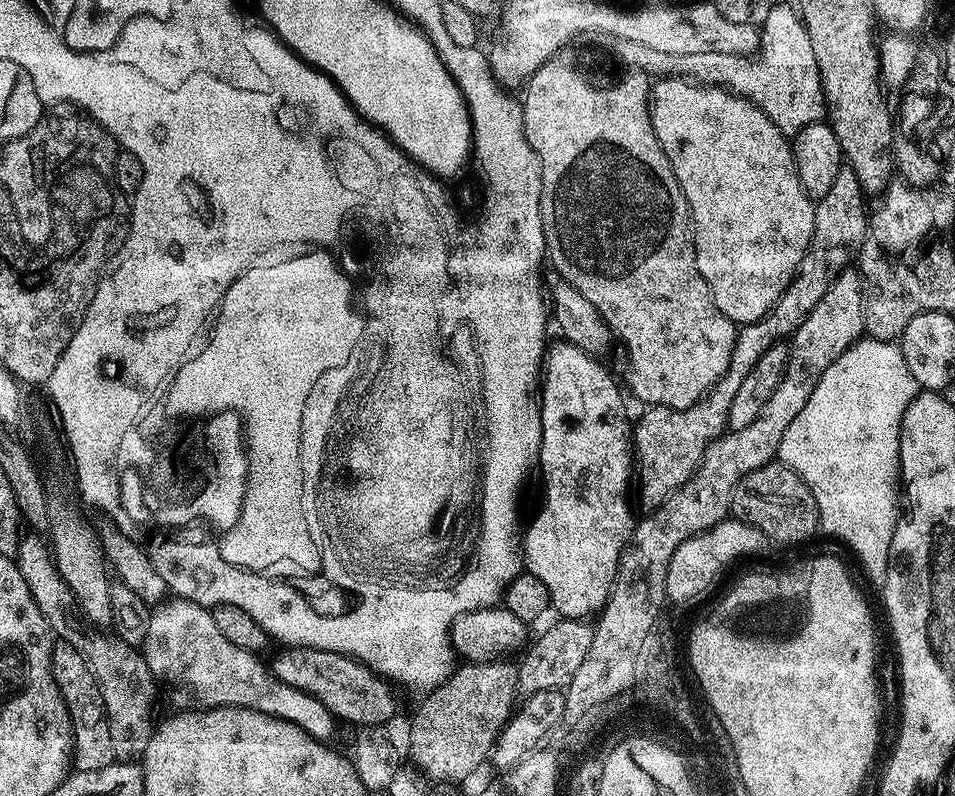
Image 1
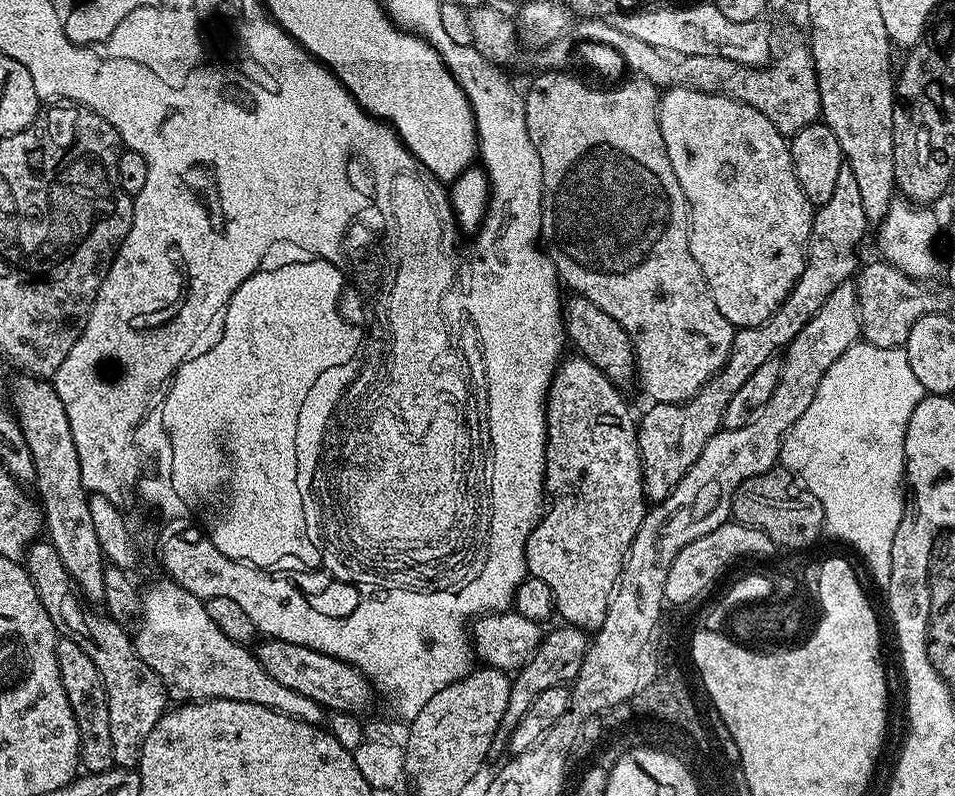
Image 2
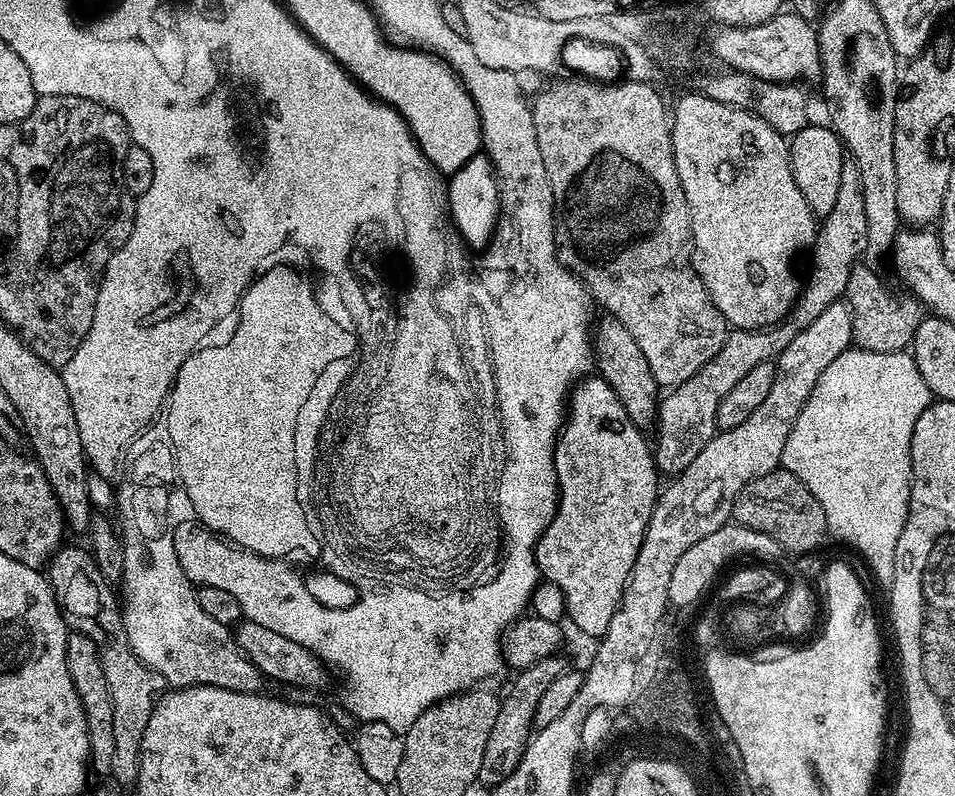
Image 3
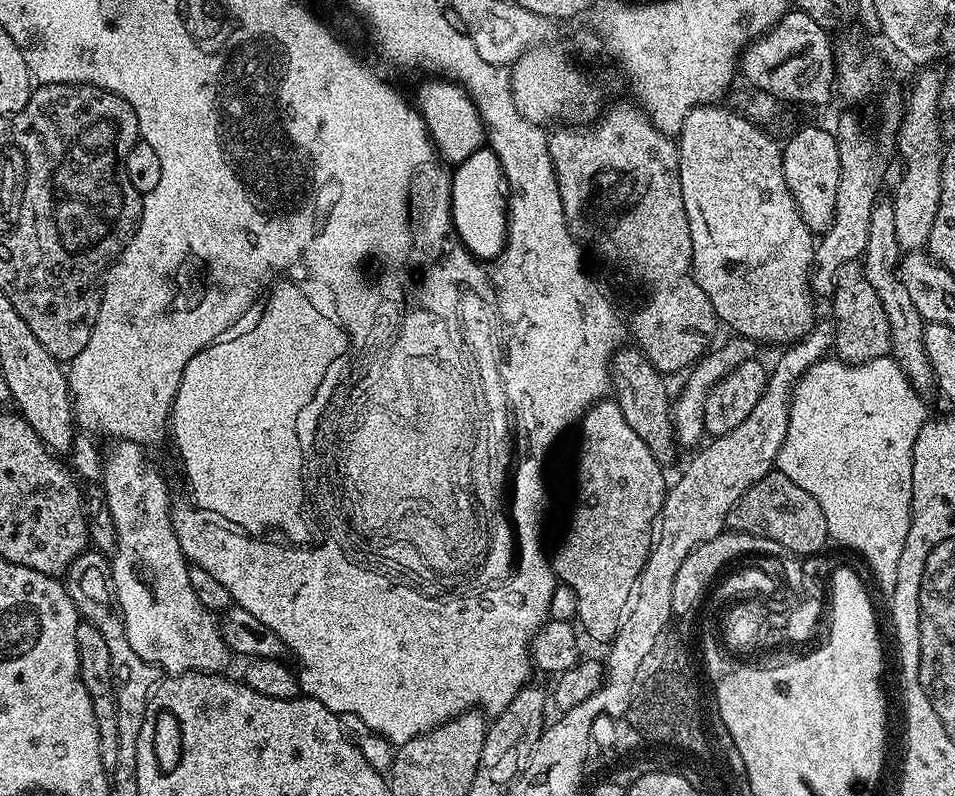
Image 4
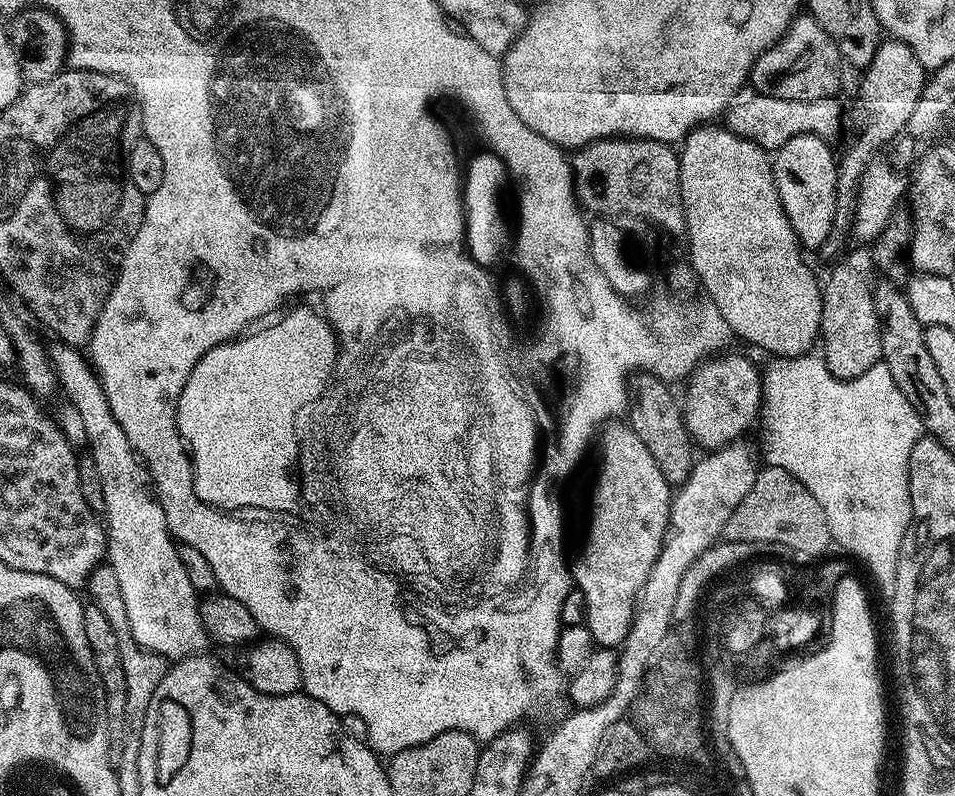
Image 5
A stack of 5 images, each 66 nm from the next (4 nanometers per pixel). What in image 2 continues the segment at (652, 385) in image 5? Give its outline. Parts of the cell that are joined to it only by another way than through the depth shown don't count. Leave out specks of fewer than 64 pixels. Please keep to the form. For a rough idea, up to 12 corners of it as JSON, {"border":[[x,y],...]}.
{"border":[[584,296],[562,304],[579,355],[621,390],[634,384],[630,338]]}

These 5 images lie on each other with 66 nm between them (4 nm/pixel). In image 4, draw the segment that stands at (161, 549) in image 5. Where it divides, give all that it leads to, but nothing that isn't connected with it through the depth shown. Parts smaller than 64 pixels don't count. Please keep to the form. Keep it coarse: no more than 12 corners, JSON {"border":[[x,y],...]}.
{"border":[[145,449],[103,453],[112,577],[134,654],[161,673],[223,673],[168,484]]}

